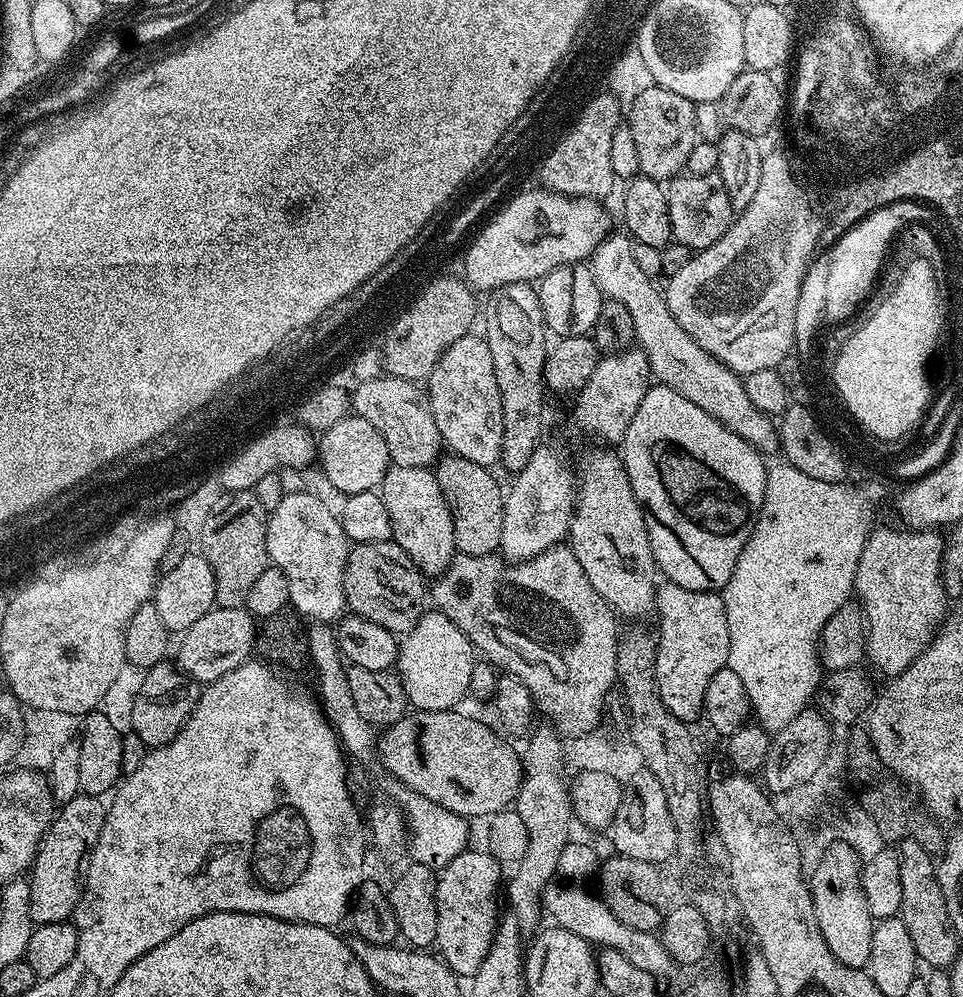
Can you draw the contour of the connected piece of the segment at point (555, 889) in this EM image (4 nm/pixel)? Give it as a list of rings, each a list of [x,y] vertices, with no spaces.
[[[570,842],[562,850],[554,883],[546,893],[546,912],[547,915],[548,912],[552,915],[551,923],[555,927],[570,930],[570,934],[578,934],[578,938],[587,940],[593,946],[618,950],[622,958],[634,962],[634,966],[646,970],[651,976],[663,978],[670,975],[672,968],[674,969],[674,961],[666,946],[660,943],[659,935],[628,928],[604,905],[603,899],[595,891],[592,893],[584,889],[584,883],[591,876],[593,879],[597,875],[598,859],[591,843],[576,843]]]

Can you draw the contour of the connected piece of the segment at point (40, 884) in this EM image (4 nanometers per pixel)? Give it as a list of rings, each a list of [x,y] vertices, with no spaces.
[[[77,794],[63,801],[61,808],[64,809],[55,813],[52,825],[44,831],[27,877],[30,886],[27,906],[33,925],[63,924],[75,913],[84,890],[88,857],[104,825],[106,804],[101,797]]]

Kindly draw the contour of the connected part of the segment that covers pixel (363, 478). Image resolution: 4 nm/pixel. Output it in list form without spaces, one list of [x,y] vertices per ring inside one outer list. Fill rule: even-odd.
[[[345,414],[336,425],[322,432],[318,440],[319,464],[325,478],[344,496],[377,491],[390,467],[387,444],[382,434],[370,422],[355,414]]]

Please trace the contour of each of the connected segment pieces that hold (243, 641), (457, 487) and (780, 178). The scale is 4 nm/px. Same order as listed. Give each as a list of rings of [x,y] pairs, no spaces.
[[[213,606],[194,626],[185,628],[179,637],[180,645],[175,645],[175,663],[181,672],[201,685],[212,684],[218,678],[230,674],[230,670],[245,663],[253,655],[258,631],[257,621],[247,608],[222,608]]]
[[[455,454],[441,455],[434,464],[438,486],[450,506],[457,553],[490,556],[499,549],[504,521],[504,492],[489,469]]]
[[[779,157],[771,158],[764,165],[760,191],[739,224],[712,251],[699,249],[686,266],[678,270],[678,274],[667,277],[668,288],[665,287],[663,293],[670,314],[674,314],[678,326],[682,326],[682,330],[702,346],[702,350],[709,352],[731,372],[745,377],[754,370],[779,369],[789,359],[788,351],[793,351],[796,343],[798,294],[812,262],[808,254],[818,227],[816,217],[809,212],[808,201],[792,184],[784,161]]]

